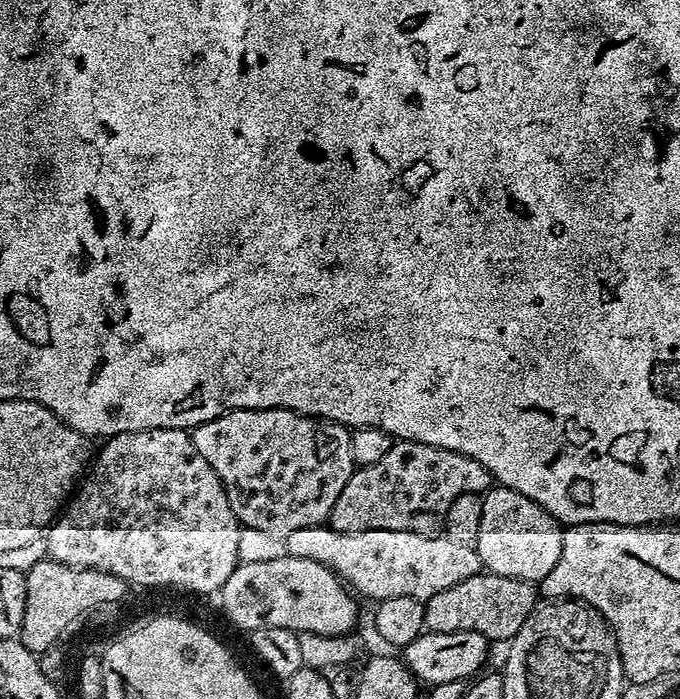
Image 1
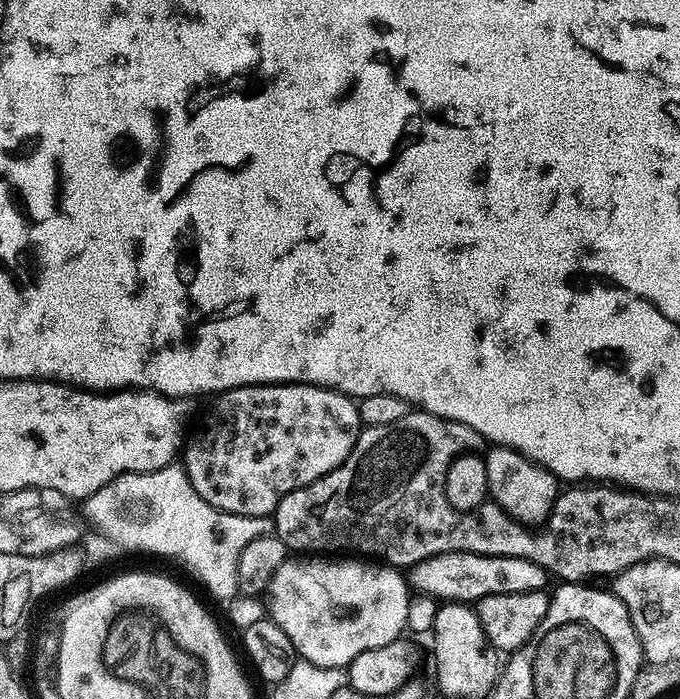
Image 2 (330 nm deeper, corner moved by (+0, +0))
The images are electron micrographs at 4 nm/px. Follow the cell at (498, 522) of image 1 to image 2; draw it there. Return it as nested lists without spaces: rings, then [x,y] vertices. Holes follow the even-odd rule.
[[[492,446],[486,452],[486,482],[491,503],[506,510],[521,523],[536,524],[547,519],[556,497],[562,491],[561,481],[549,468],[536,464],[529,456],[524,456],[507,446]]]

